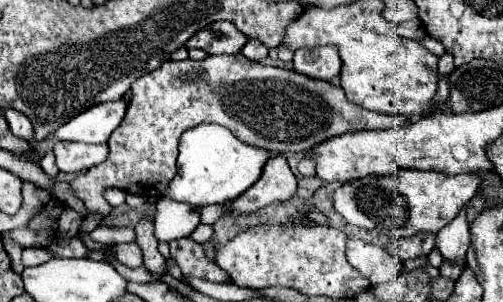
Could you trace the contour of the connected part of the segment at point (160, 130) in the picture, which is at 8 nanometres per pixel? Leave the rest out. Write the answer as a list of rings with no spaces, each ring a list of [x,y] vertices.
[[[207,55],[203,61],[165,61],[163,67],[139,77],[133,83],[133,99],[127,105],[125,119],[109,137],[109,155],[101,165],[79,173],[69,185],[71,193],[85,201],[89,211],[101,211],[101,195],[109,187],[123,189],[127,193],[143,195],[143,197],[163,197],[167,193],[169,181],[175,177],[175,161],[177,161],[177,145],[183,131],[199,125],[199,123],[217,123],[227,127],[241,141],[263,147],[275,153],[307,153],[313,145],[323,143],[335,135],[343,135],[349,131],[363,129],[391,129],[393,125],[409,125],[409,121],[401,115],[385,115],[367,111],[351,101],[347,101],[341,87],[309,79],[299,75],[297,71],[263,65],[247,59],[245,55]]]

